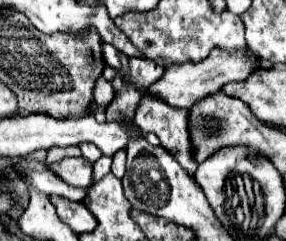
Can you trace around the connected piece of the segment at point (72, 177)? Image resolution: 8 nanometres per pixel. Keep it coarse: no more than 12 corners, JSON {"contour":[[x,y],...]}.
{"contour":[[69,157],[55,165],[61,179],[73,187],[93,185],[93,163]]}

